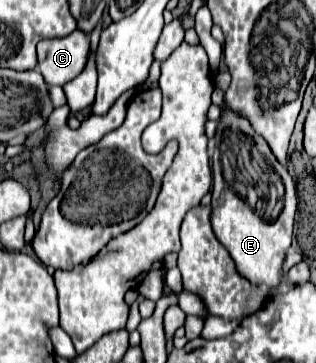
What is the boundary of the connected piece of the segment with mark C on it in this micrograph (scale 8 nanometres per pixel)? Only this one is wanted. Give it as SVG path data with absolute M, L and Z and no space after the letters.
M75 30L63 38L47 38L37 44L37 70L49 86L65 86L83 72L87 54L89 40L81 30Z

